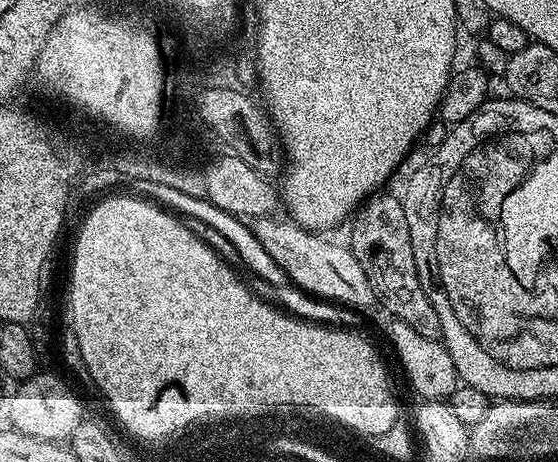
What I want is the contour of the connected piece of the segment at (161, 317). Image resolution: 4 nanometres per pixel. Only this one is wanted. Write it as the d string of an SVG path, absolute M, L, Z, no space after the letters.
M111 193L107 196L108 199L103 199L96 206L90 208L91 219L87 219L87 227L83 227L83 239L73 239L73 249L75 249L75 256L71 259L71 284L67 287L67 307L71 310L71 323L69 323L70 330L75 332L77 337L77 345L81 349L81 357L85 361L87 366L87 375L89 379L99 386L101 394L107 398L107 403L111 406L111 411L115 414L115 419L128 431L131 435L136 435L139 439L162 439L166 440L168 434L171 432L171 427L179 427L186 425L187 419L196 419L203 415L231 415L231 411L248 411L249 409L259 408L259 403L265 401L286 401L287 403L315 403L317 409L322 411L331 411L332 417L343 419L343 423L349 424L350 427L359 427L359 431L377 431L378 433L388 432L394 428L395 423L400 422L401 415L399 415L399 403L395 400L395 391L391 388L391 379L387 376L387 371L383 368L383 363L379 360L379 355L362 339L361 336L355 335L354 330L351 329L336 329L334 327L328 327L326 325L320 325L318 323L309 323L301 319L296 319L293 315L288 315L286 311L280 309L278 306L272 305L266 298L258 299L241 280L235 276L236 268L232 264L228 263L206 239L195 235L191 232L183 223L182 218L176 217L172 212L159 208L155 211L155 208L159 204L152 203L150 207L147 204L151 202L146 197L136 197L131 195L113 195L117 193Z

